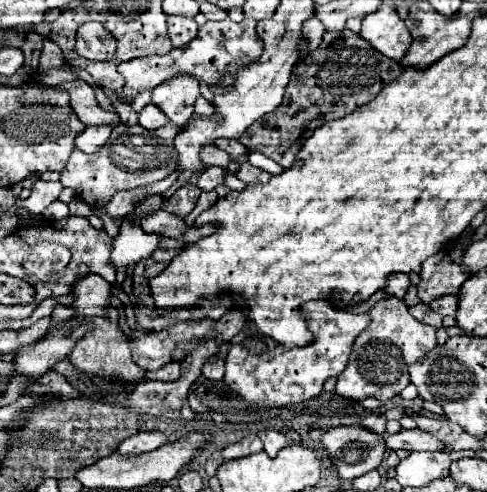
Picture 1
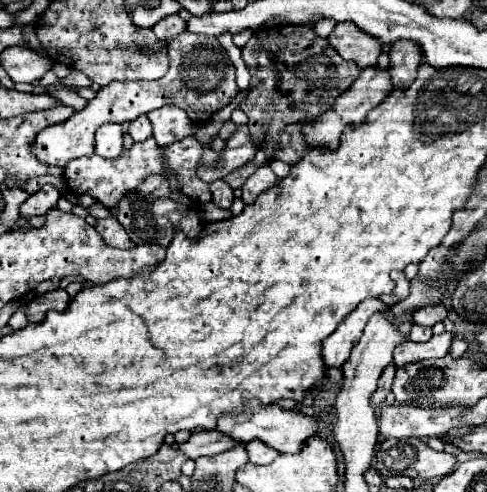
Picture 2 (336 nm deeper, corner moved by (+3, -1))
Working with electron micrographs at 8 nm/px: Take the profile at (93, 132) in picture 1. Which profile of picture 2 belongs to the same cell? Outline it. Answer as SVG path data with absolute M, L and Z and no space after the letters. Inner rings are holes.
M109 123L109 125L101 125L101 129L97 129L95 133L95 153L107 159L119 157L123 149L123 131L119 123Z

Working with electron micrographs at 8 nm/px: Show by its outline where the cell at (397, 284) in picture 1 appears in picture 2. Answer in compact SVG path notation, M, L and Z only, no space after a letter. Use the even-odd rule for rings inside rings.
M393 273L393 281L395 281L395 295L397 299L405 299L409 295L409 281L405 279L403 273Z

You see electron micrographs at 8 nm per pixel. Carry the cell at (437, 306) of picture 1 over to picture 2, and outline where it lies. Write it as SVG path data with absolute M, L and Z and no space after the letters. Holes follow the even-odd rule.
M427 305L425 309L421 309L421 313L415 313L415 323L417 325L425 325L425 327L433 327L437 321L443 321L447 317L449 309L445 305Z

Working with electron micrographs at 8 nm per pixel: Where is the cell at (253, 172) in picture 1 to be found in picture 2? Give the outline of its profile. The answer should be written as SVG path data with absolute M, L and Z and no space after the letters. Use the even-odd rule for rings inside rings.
M265 165L265 167L259 167L247 181L245 181L245 185L243 185L243 201L245 203L253 203L255 199L257 199L257 195L259 193L263 193L263 191L267 191L269 189L269 185L273 185L273 183L277 183L277 177L275 177L275 173Z

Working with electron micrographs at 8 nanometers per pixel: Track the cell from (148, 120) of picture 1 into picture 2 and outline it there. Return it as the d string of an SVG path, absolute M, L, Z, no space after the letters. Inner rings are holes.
M141 115L137 121L131 121L127 133L133 137L133 141L145 141L151 135L151 125L147 115Z

